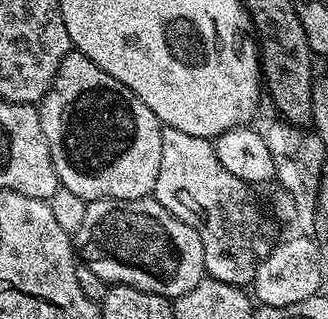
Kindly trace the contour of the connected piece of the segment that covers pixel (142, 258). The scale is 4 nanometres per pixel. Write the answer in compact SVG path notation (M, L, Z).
M152 196L126 201L104 197L101 201L88 202L81 233L85 246L82 249L80 246L80 256L104 281L133 285L160 297L176 299L188 289L194 289L206 276L199 235L187 223L175 219Z

